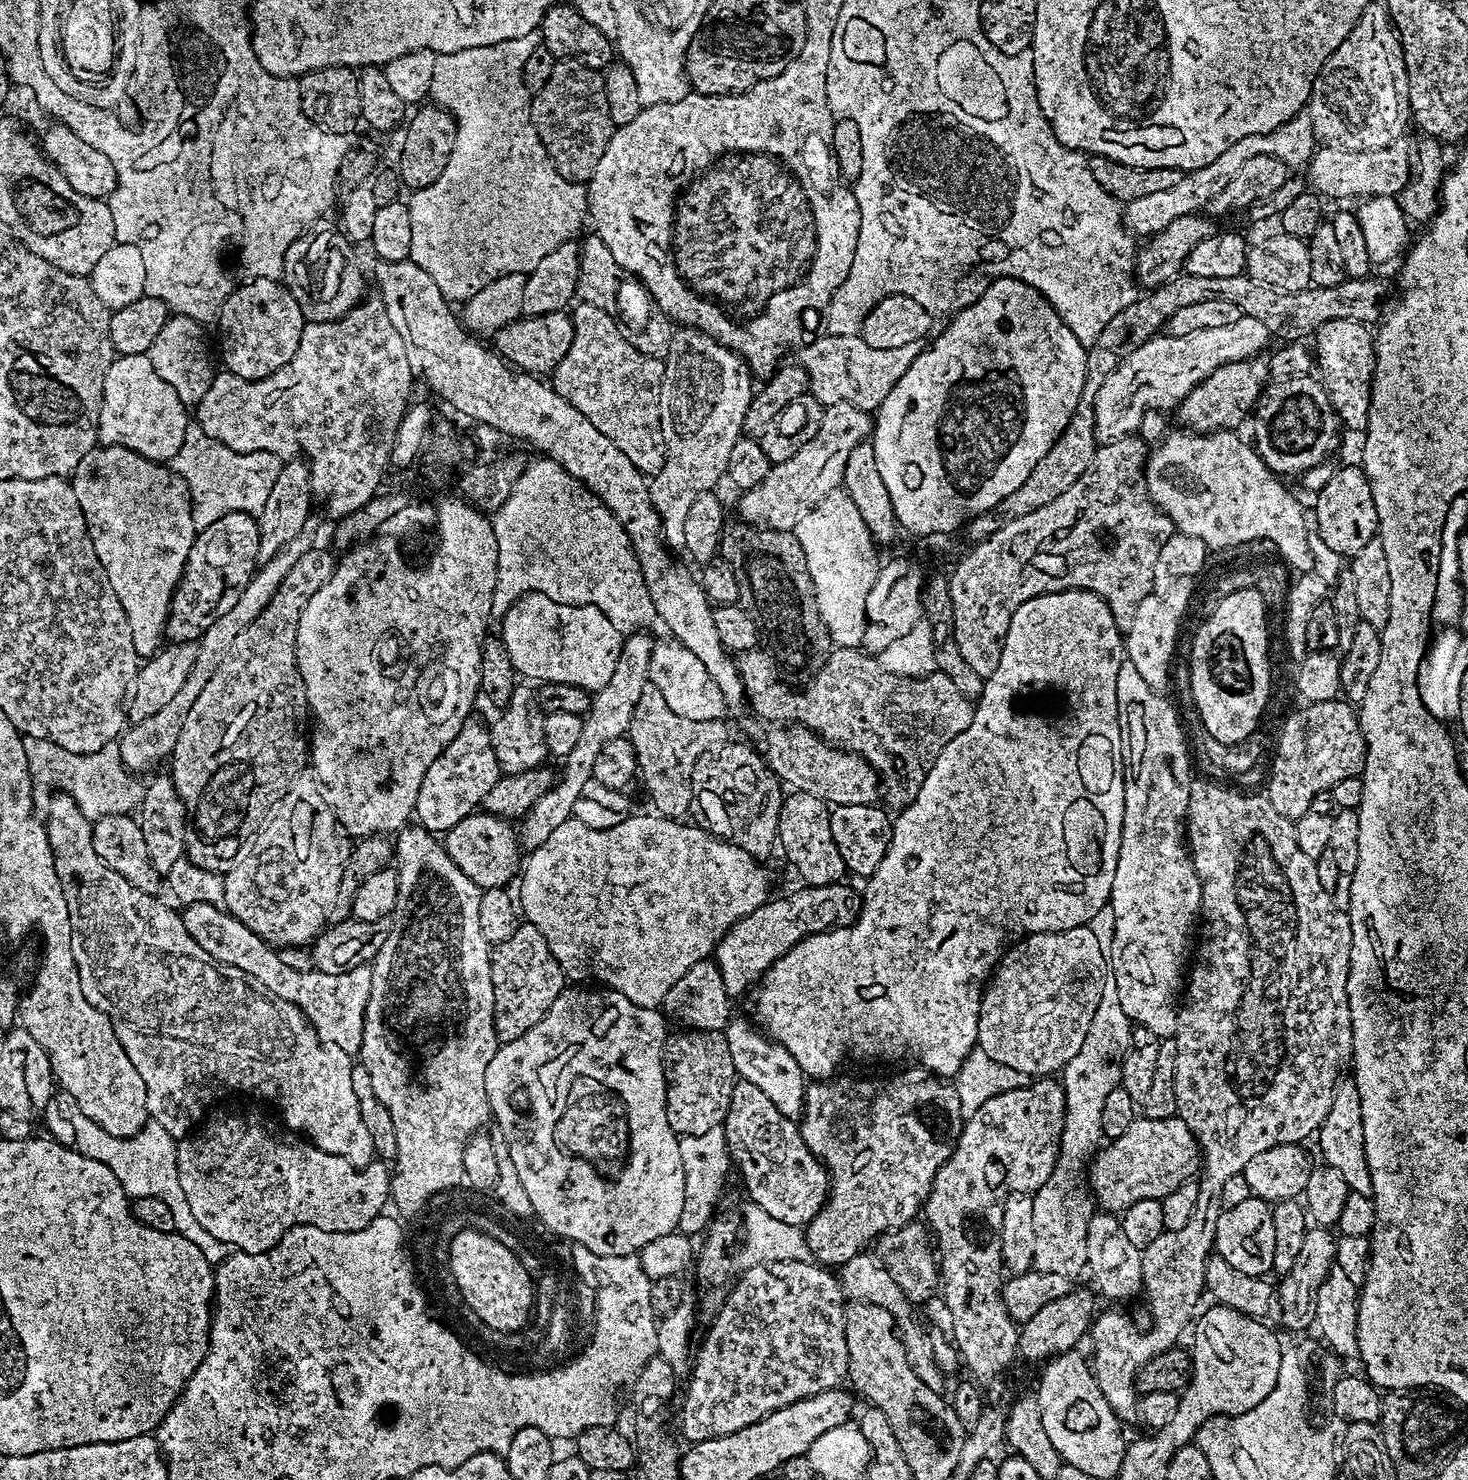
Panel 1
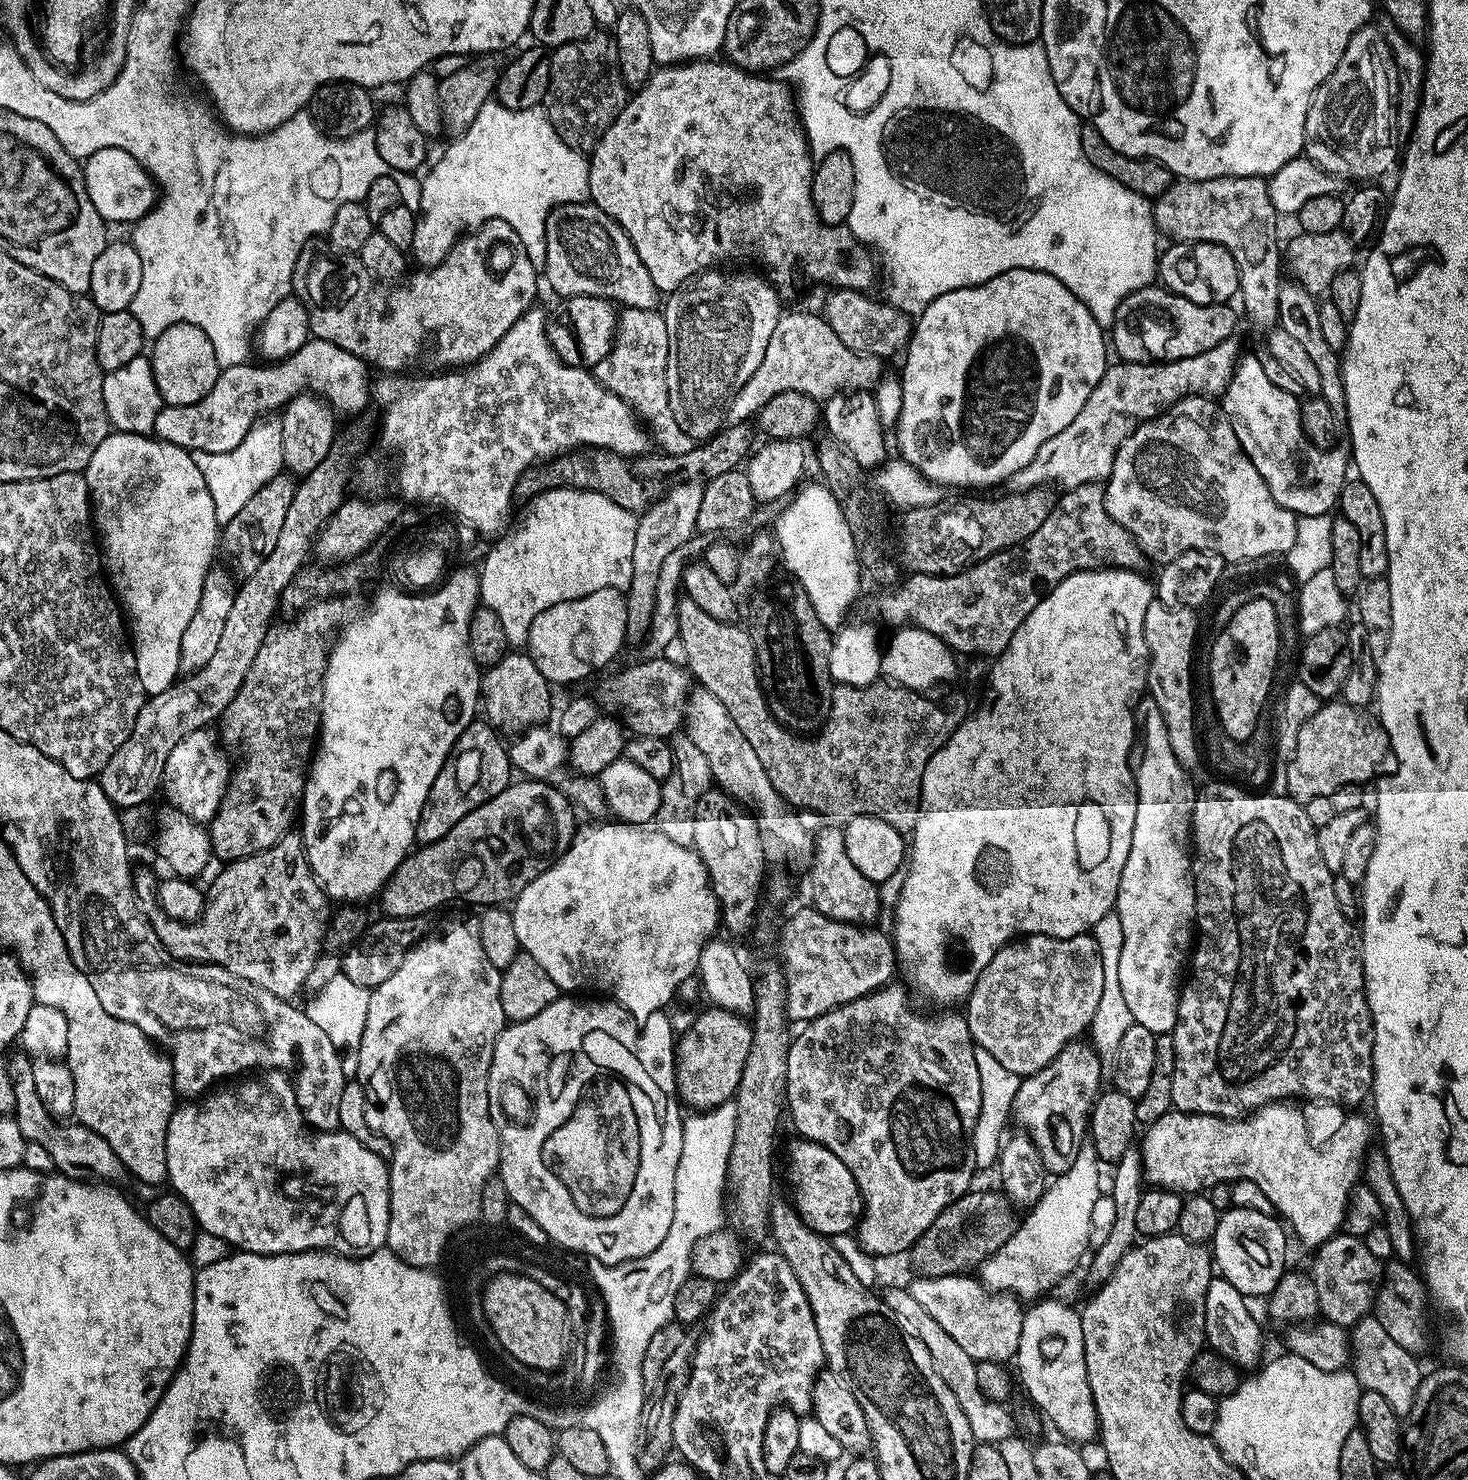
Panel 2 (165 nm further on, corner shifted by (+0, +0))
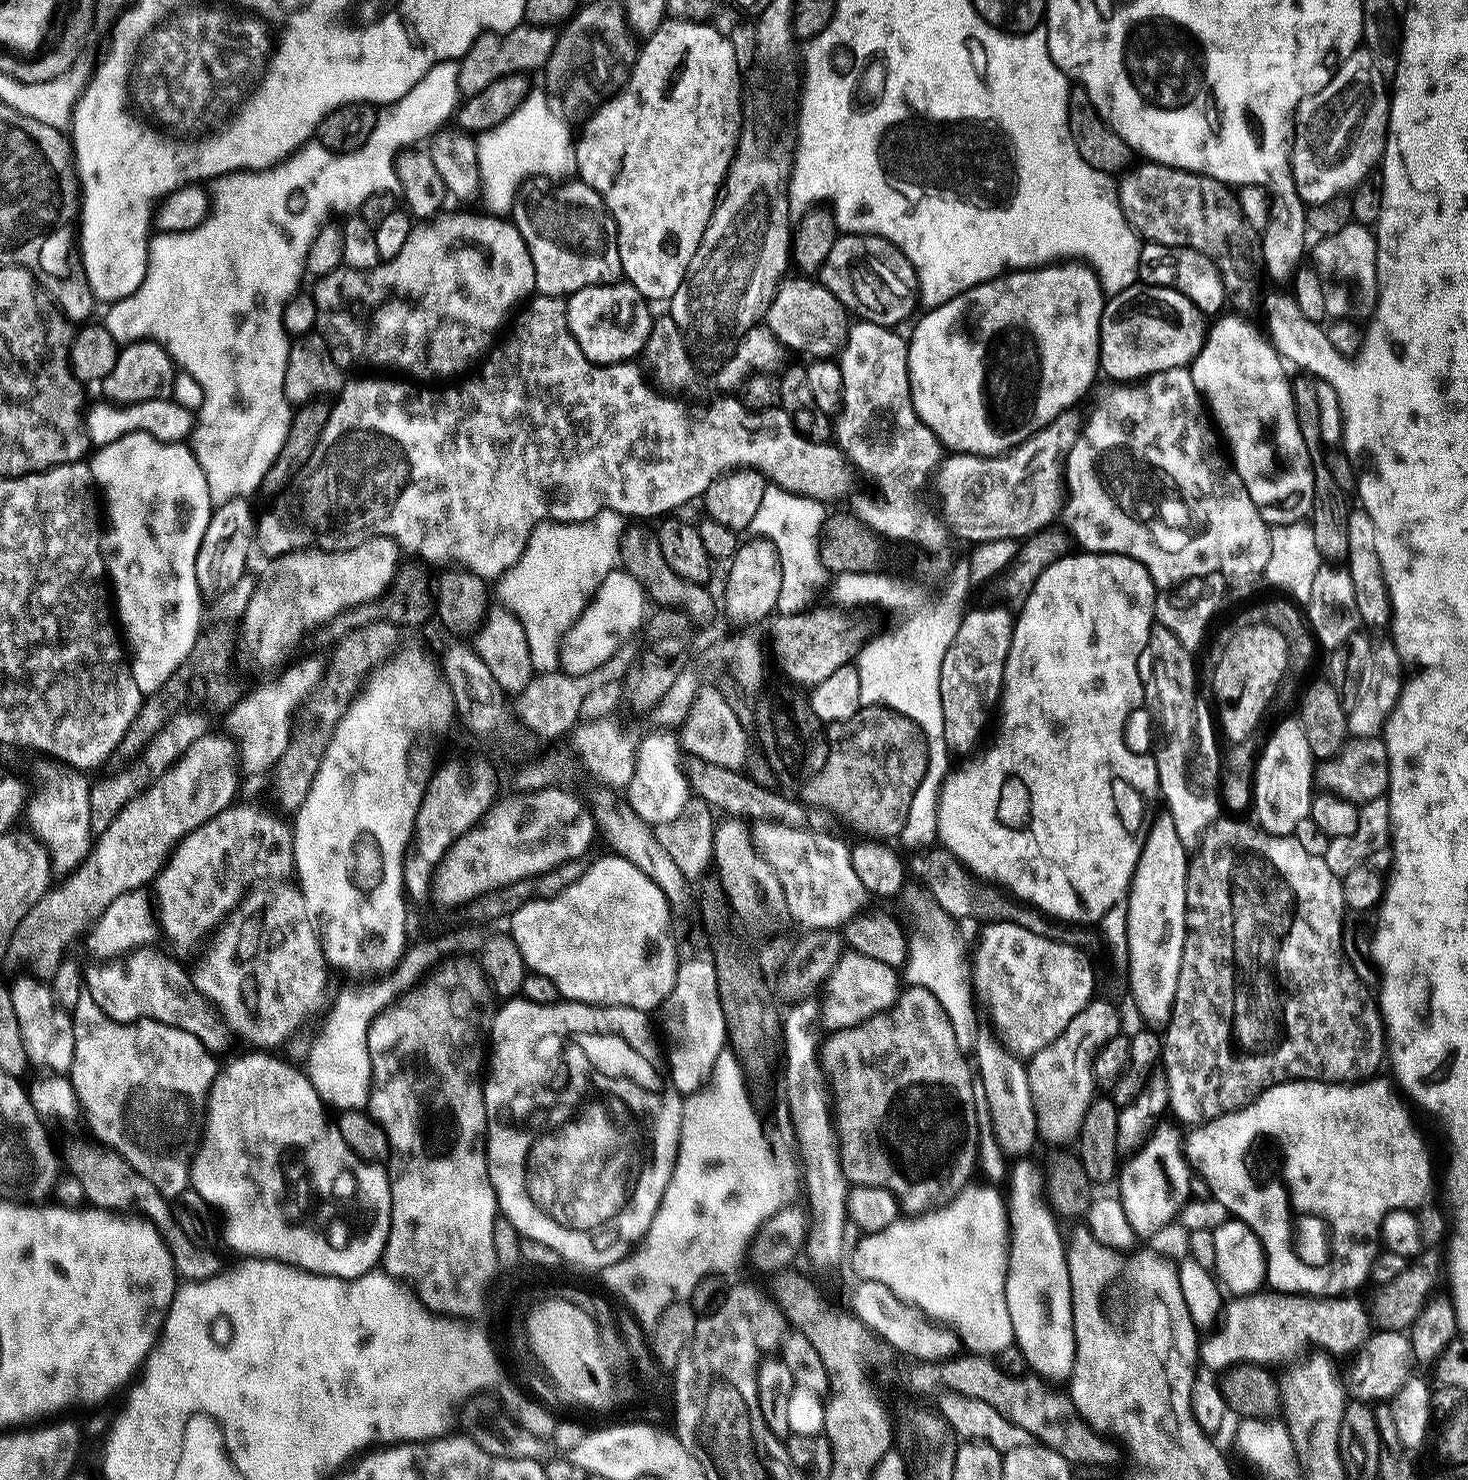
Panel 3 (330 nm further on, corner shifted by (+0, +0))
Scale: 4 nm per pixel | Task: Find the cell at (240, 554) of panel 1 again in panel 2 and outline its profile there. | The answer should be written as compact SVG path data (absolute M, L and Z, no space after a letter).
M281 474L270 478L229 524L222 528L222 552L232 556L231 567L235 569L241 577L247 578L258 570L258 566L268 557L270 550L274 550L275 543L278 542L278 534L282 530L282 522L286 522L286 510L290 510L290 502L294 502L297 481L291 475Z

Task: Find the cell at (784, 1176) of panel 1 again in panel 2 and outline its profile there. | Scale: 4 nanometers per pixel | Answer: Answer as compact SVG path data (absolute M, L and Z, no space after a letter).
M797 1139L792 1148L792 1161L788 1166L792 1170L792 1184L796 1187L794 1207L805 1226L827 1238L844 1236L859 1225L864 1214L864 1199L854 1182L854 1174L846 1170L846 1162L838 1158L826 1146L815 1144L812 1140Z

